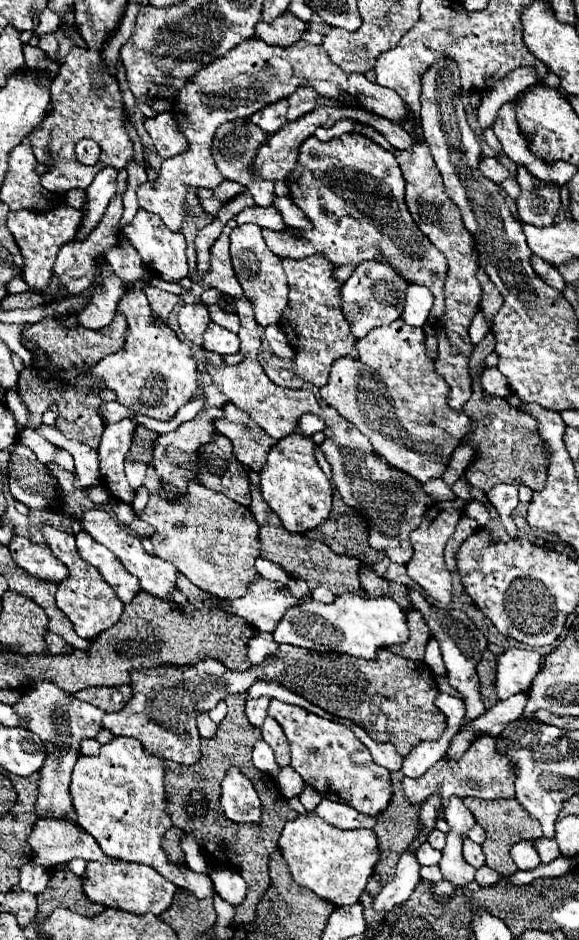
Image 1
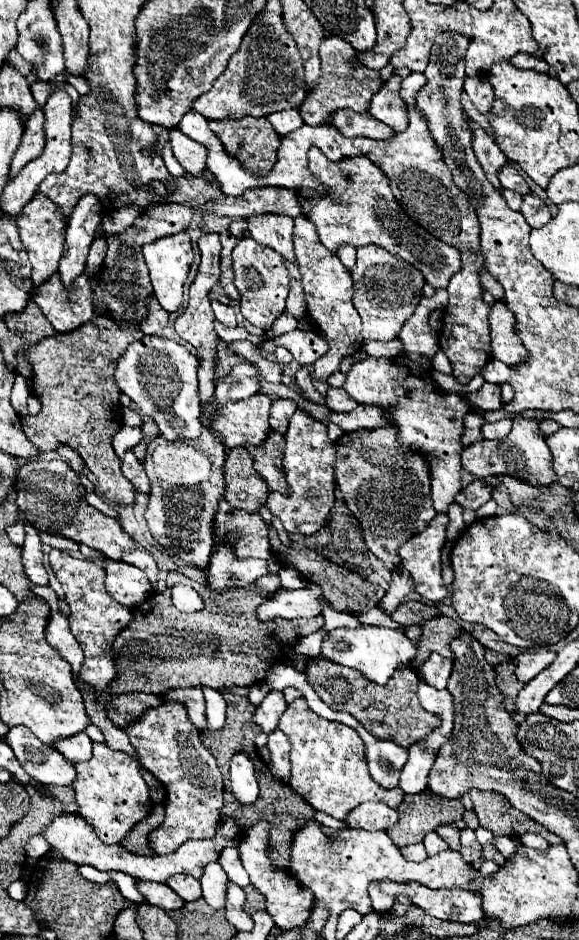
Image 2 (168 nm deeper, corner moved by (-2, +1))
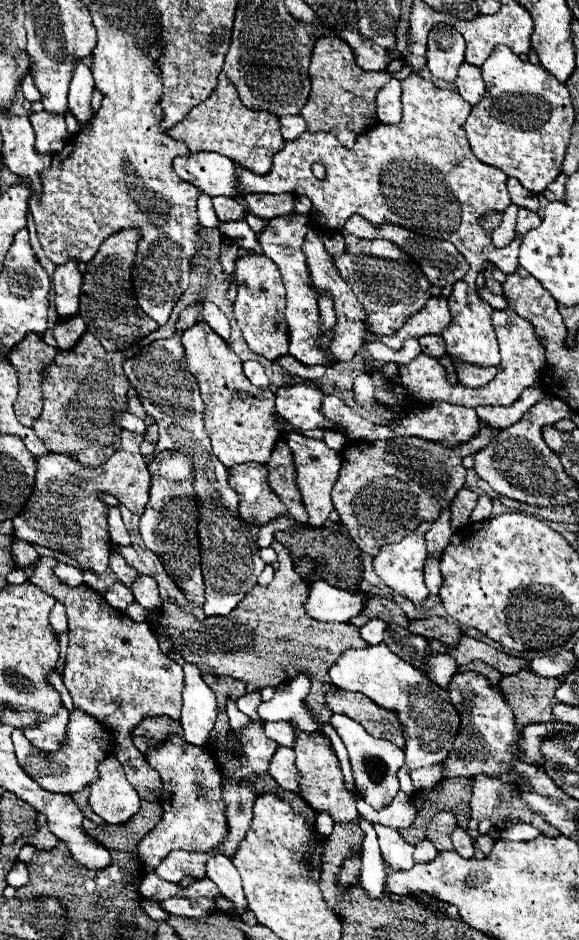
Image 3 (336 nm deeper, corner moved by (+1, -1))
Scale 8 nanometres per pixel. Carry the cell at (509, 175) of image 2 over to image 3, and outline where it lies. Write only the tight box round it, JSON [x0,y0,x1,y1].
[507,178,539,212]

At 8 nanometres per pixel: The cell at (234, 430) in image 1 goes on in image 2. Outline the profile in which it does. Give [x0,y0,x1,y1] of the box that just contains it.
[248,430,286,492]

